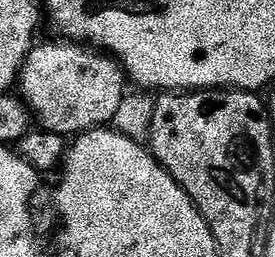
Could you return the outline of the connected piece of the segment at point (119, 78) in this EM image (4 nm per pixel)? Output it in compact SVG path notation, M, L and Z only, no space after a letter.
M71 42L37 43L18 81L19 99L28 106L35 123L45 132L65 138L106 128L113 123L126 95L126 77L119 60L88 46Z

